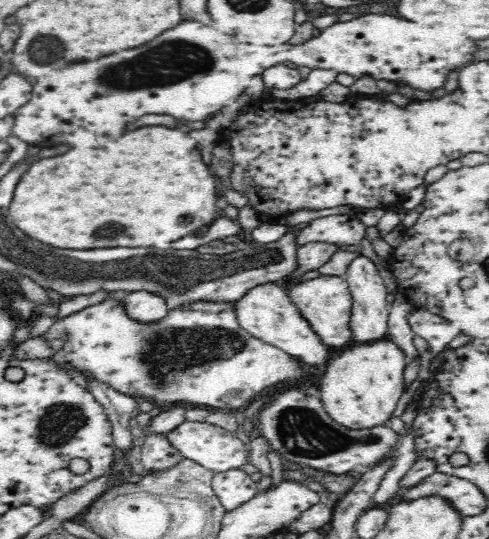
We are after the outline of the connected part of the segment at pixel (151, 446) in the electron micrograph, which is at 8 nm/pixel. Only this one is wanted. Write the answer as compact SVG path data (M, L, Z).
M144 434L141 462L149 472L172 467L184 456L169 444L164 434Z

